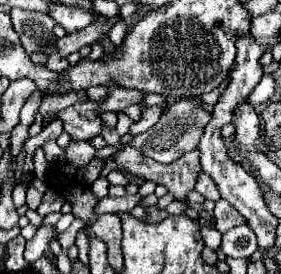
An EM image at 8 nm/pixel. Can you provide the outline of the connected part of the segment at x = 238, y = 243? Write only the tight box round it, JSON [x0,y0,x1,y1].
[219,224,257,258]

